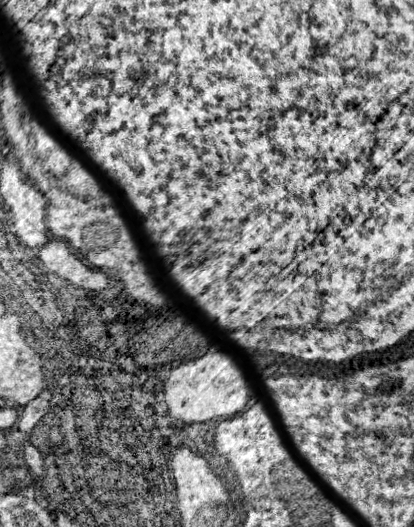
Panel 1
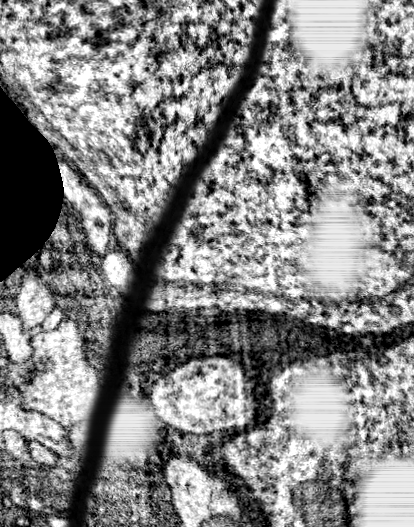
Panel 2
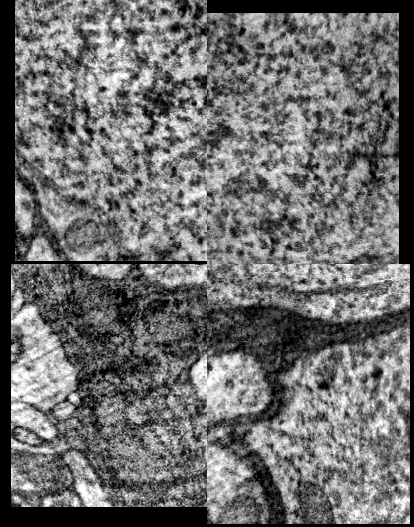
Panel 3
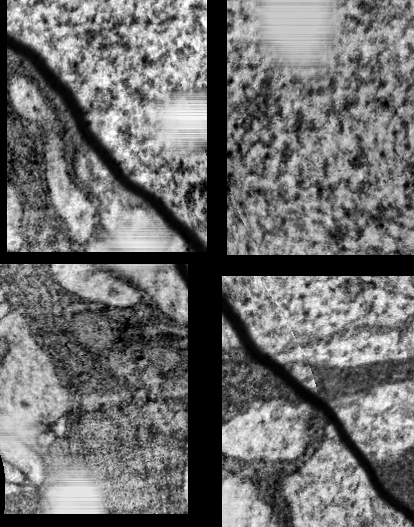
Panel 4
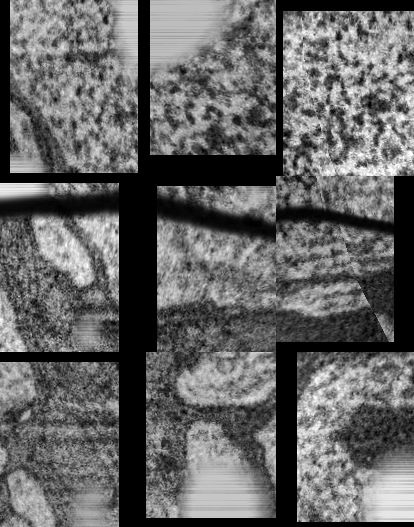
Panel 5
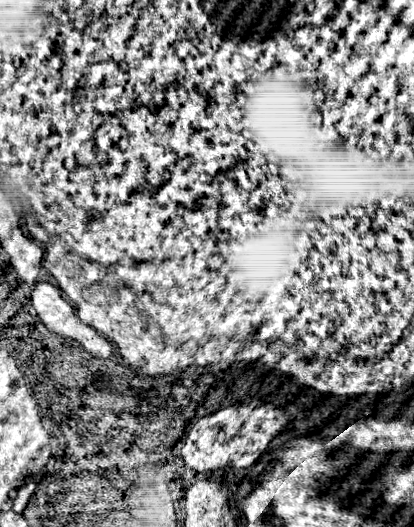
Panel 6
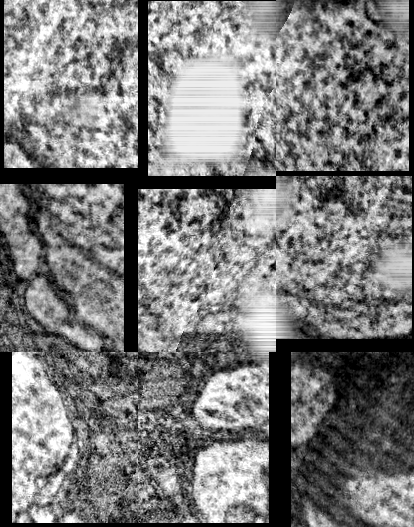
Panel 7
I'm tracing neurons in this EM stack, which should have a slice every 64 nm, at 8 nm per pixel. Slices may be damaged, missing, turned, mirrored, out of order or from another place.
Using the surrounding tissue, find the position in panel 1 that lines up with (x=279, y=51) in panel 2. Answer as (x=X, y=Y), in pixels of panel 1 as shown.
(x=257, y=77)

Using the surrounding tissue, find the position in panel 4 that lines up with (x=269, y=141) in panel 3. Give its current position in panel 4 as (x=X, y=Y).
(x=338, y=138)

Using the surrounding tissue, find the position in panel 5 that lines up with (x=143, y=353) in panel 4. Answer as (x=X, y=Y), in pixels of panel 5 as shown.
(x=92, y=346)

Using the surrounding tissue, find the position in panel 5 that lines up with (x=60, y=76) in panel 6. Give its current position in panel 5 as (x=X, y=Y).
(x=96, y=23)

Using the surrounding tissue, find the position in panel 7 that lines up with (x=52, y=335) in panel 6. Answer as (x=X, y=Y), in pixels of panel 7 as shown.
(x=44, y=337)

